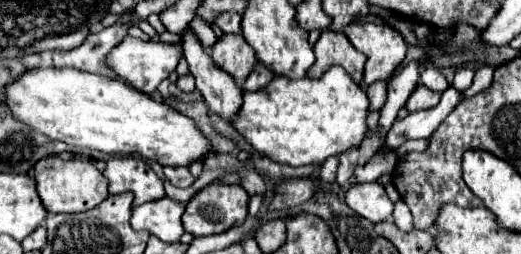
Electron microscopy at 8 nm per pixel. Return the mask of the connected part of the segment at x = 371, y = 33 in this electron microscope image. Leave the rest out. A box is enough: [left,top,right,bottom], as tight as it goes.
[344,23,408,85]

